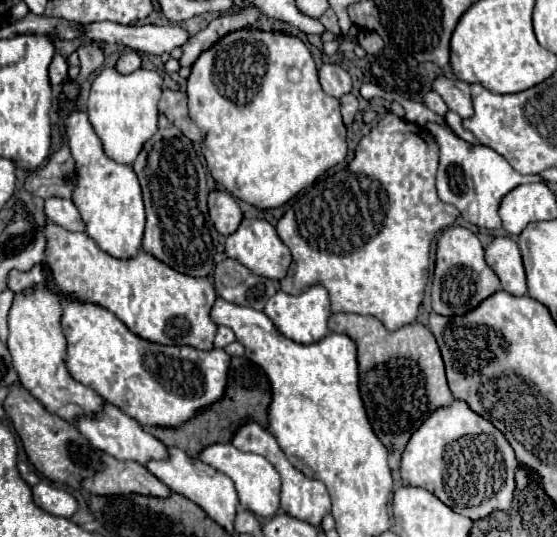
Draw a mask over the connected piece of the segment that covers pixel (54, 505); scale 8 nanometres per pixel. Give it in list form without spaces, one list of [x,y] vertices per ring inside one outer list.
[[[41,480],[31,490],[33,490],[33,502],[53,516],[71,518],[77,510],[77,500],[66,489],[54,487],[47,480]]]

